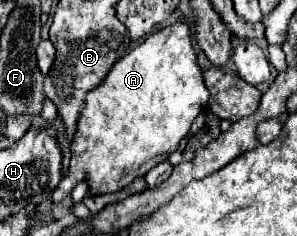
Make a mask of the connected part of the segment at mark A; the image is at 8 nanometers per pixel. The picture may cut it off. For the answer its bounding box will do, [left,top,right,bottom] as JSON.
[59,23,209,195]

